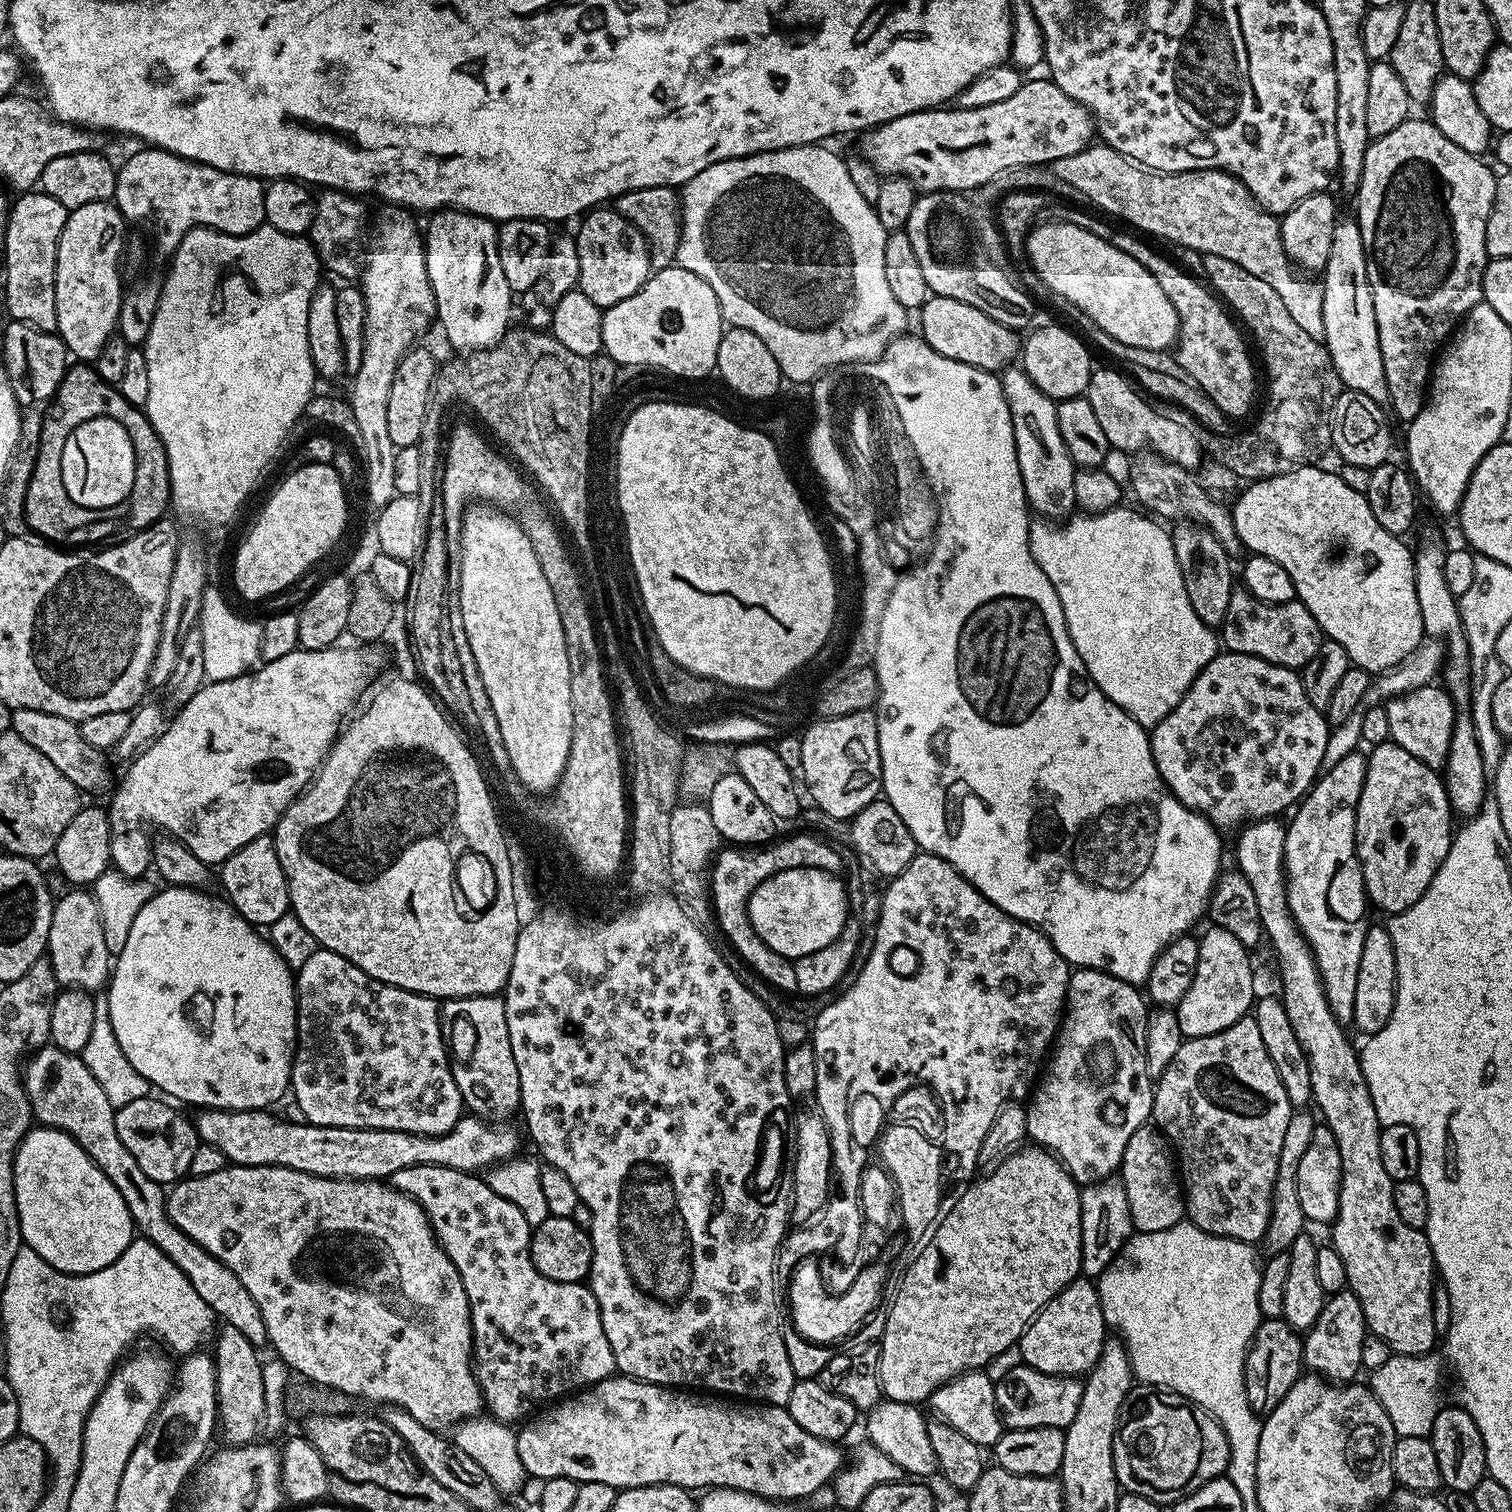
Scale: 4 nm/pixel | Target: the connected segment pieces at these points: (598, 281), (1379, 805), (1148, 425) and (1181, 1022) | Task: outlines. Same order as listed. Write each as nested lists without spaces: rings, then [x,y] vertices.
[[[612,206],[593,208],[579,224],[580,229],[574,232],[578,246],[578,291],[602,310],[638,292],[653,271],[643,234]]]
[[[1391,742],[1377,744],[1366,759],[1366,782],[1356,811],[1356,856],[1364,875],[1364,890],[1369,901],[1387,914],[1405,912],[1422,898],[1450,850],[1454,835],[1452,803],[1448,801],[1448,789],[1441,773],[1414,758],[1410,750],[1402,750],[1402,746]]]
[[[1097,367],[1088,383],[1088,401],[1090,406],[1094,406],[1094,414],[1102,426],[1102,431],[1106,433],[1109,445],[1115,451],[1117,448],[1120,452],[1128,452],[1127,454],[1145,450],[1154,452],[1162,459],[1174,462],[1182,468],[1196,470],[1200,460],[1202,461],[1202,449],[1196,440],[1195,431],[1188,424],[1170,422],[1170,418],[1162,418],[1162,414],[1158,414],[1155,407],[1137,391],[1133,381],[1125,376],[1112,368]]]
[[[1208,926],[1204,936],[1199,937],[1198,946],[1198,970],[1194,970],[1194,982],[1190,982],[1190,990],[1186,990],[1186,998],[1177,1004],[1174,1011],[1178,1018],[1178,1026],[1182,1026],[1182,1034],[1185,1038],[1194,1036],[1209,1036],[1218,1034],[1218,1030],[1226,1030],[1226,1026],[1234,1026],[1244,1016],[1249,1015],[1254,1004],[1252,996],[1252,964],[1248,961],[1249,949],[1234,938],[1234,934],[1215,926]]]

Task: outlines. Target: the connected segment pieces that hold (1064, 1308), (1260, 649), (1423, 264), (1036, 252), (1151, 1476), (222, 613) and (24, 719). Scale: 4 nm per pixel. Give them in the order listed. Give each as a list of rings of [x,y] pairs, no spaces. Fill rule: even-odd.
[[[1079,1276],[1067,1284],[1020,1336],[1018,1347],[1021,1361],[1029,1368],[1051,1376],[1082,1376],[1096,1365],[1108,1327],[1101,1310],[1096,1285],[1087,1277]]]
[[[1246,590],[1233,591],[1222,625],[1222,644],[1227,651],[1262,658],[1283,668],[1302,670],[1318,654],[1322,633],[1314,614],[1299,600],[1285,604],[1267,604]],[[1224,632],[1224,636],[1223,636]]]
[[[1416,119],[1404,120],[1402,126],[1394,126],[1390,134],[1377,136],[1369,143],[1360,187],[1354,193],[1354,216],[1360,222],[1366,250],[1366,270],[1374,298],[1382,366],[1386,370],[1388,404],[1391,415],[1403,422],[1418,418],[1424,409],[1434,357],[1453,335],[1458,321],[1484,299],[1482,278],[1490,259],[1486,250],[1486,222],[1494,202],[1497,177],[1481,157],[1466,154],[1462,146],[1454,146],[1442,130],[1432,125],[1431,119]]]
[[[1063,222],[1037,223],[1027,235],[1026,259],[1032,263],[1040,280],[1056,296],[1073,304],[1096,323],[1099,331],[1142,350],[1168,350],[1180,335],[1178,310],[1166,298],[1158,278],[1142,262],[1130,258],[1108,240]]]
[[[1137,1383],[1130,1394],[1126,1394],[1114,1438],[1116,1483],[1123,1491],[1142,1494],[1142,1498],[1150,1498],[1161,1506],[1171,1506],[1206,1482],[1225,1475],[1229,1458],[1230,1446],[1222,1426],[1193,1400],[1177,1392],[1157,1388],[1155,1384]]]
[[[214,584],[207,585],[203,592],[201,612],[196,626],[202,632],[204,670],[210,682],[228,681],[245,675],[245,672],[259,661],[262,624],[258,620],[244,620],[238,616]]]
[[[11,709],[12,724],[10,731],[18,734],[18,738],[30,742],[34,750],[46,754],[70,782],[80,789],[81,793],[100,792],[112,780],[112,772],[104,765],[105,753],[101,749],[90,746],[80,736],[80,726],[77,721],[58,718],[58,714],[46,714],[42,710]]]

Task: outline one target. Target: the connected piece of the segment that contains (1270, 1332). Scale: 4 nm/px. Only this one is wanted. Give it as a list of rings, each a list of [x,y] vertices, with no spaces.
[[[1261,1319],[1260,1325],[1252,1335],[1248,1353],[1244,1359],[1244,1385],[1246,1398],[1257,1414],[1267,1414],[1286,1398],[1286,1390],[1302,1375],[1304,1363],[1304,1342],[1301,1333],[1292,1328],[1284,1319]]]

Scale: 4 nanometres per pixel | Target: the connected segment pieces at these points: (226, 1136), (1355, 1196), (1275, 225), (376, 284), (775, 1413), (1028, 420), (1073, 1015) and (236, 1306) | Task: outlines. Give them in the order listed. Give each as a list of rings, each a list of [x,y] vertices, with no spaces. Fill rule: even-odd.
[[[206,1108],[199,1113],[200,1117],[195,1117],[196,1135],[201,1141],[210,1146],[218,1146],[218,1150],[222,1150],[225,1161],[232,1164],[277,1164],[283,1168],[290,1170],[298,1170],[306,1174],[314,1174],[315,1176],[325,1176],[326,1178],[338,1178],[339,1180],[384,1180],[390,1178],[394,1174],[398,1174],[398,1170],[406,1170],[406,1166],[450,1166],[454,1170],[462,1170],[463,1172],[471,1172],[473,1174],[483,1173],[485,1170],[497,1165],[503,1164],[506,1160],[511,1160],[517,1155],[516,1152],[520,1148],[520,1136],[514,1129],[508,1128],[507,1123],[492,1123],[480,1119],[475,1114],[461,1115],[459,1122],[451,1128],[446,1134],[441,1136],[415,1136],[413,1132],[399,1132],[398,1130],[374,1130],[373,1128],[339,1128],[338,1126],[318,1126],[317,1124],[306,1123],[304,1125],[294,1125],[279,1115],[271,1116],[273,1113],[268,1110],[253,1110],[250,1112],[229,1112],[226,1108]]]
[[[1265,818],[1245,823],[1239,829],[1240,837],[1236,840],[1235,867],[1250,882],[1250,890],[1254,890],[1254,898],[1258,902],[1260,927],[1263,935],[1272,939],[1272,948],[1276,951],[1276,964],[1280,967],[1280,988],[1286,1018],[1290,1018],[1290,1026],[1294,1026],[1294,1038],[1302,1046],[1306,1054],[1306,1062],[1310,1062],[1310,1086],[1312,1100],[1320,1107],[1319,1115],[1324,1115],[1323,1123],[1334,1134],[1338,1154],[1342,1158],[1342,1178],[1340,1179],[1340,1197],[1338,1198],[1338,1214],[1330,1225],[1332,1240],[1330,1246],[1338,1250],[1338,1258],[1346,1265],[1348,1288],[1362,1302],[1362,1314],[1368,1323],[1368,1331],[1373,1336],[1382,1338],[1388,1343],[1389,1349],[1398,1356],[1426,1356],[1437,1347],[1438,1333],[1434,1322],[1432,1309],[1432,1289],[1434,1287],[1434,1265],[1432,1263],[1432,1248],[1428,1237],[1421,1229],[1406,1226],[1402,1218],[1398,1218],[1398,1209],[1394,1206],[1392,1186],[1394,1181],[1382,1166],[1382,1150],[1380,1149],[1381,1122],[1374,1110],[1374,1102],[1370,1098],[1370,1090],[1366,1086],[1366,1078],[1360,1069],[1360,1057],[1357,1049],[1352,1049],[1348,1041],[1345,1025],[1337,1020],[1332,1012],[1328,996],[1324,992],[1324,984],[1320,981],[1320,968],[1316,965],[1316,957],[1312,955],[1312,947],[1304,939],[1296,919],[1288,909],[1288,895],[1284,885],[1284,843],[1287,827],[1279,824],[1279,819]]]
[[[1103,142],[1093,143],[1078,154],[1070,154],[1070,158],[1058,158],[1050,165],[1050,169],[1057,181],[1077,188],[1090,203],[1101,208],[1099,209],[1101,213],[1109,212],[1104,213],[1109,217],[1121,216],[1125,220],[1123,221],[1125,225],[1133,224],[1134,227],[1141,228],[1136,229],[1141,233],[1149,232],[1144,233],[1149,237],[1161,236],[1162,239],[1169,240],[1169,245],[1180,245],[1196,250],[1204,256],[1230,258],[1230,262],[1238,262],[1242,270],[1250,270],[1250,274],[1262,278],[1262,282],[1270,282],[1270,287],[1276,291],[1278,298],[1282,298],[1286,310],[1290,310],[1294,322],[1298,322],[1298,326],[1302,326],[1302,330],[1310,334],[1310,338],[1323,341],[1323,283],[1297,269],[1282,246],[1280,220],[1273,213],[1266,211],[1236,176],[1231,176],[1229,172],[1218,168],[1193,172],[1154,172],[1151,168],[1146,168],[1130,157],[1122,155],[1118,150],[1109,148]]]
[[[384,206],[376,216],[376,225],[371,225],[370,232],[376,237],[366,248],[362,260],[362,271],[358,277],[358,287],[364,293],[366,302],[366,330],[364,331],[364,349],[362,350],[362,366],[351,377],[352,397],[347,397],[347,404],[354,410],[354,422],[358,422],[359,455],[362,457],[362,484],[366,489],[366,500],[376,510],[385,508],[396,497],[394,486],[394,458],[396,447],[390,442],[390,422],[386,418],[390,414],[390,386],[394,382],[394,374],[400,365],[400,359],[408,353],[409,348],[428,327],[433,327],[436,320],[436,299],[430,286],[430,278],[426,274],[426,258],[424,257],[424,236],[416,229],[417,217],[407,208]]]
[[[613,1374],[591,1388],[545,1407],[524,1426],[516,1432],[516,1438],[518,1455],[528,1476],[543,1480],[565,1476],[577,1482],[606,1482],[606,1486],[617,1490],[655,1484],[673,1484],[689,1490],[736,1488],[768,1501],[787,1502],[810,1497],[814,1490],[827,1485],[842,1467],[840,1452],[836,1449],[839,1447],[814,1438],[814,1434],[806,1434],[806,1430],[790,1418],[787,1407],[763,1402],[729,1402],[692,1390],[647,1384],[623,1374]]]
[[[1020,366],[1005,368],[1000,376],[1000,385],[1006,398],[1006,406],[1010,406],[1018,470],[1022,474],[1022,486],[1028,499],[1028,507],[1037,517],[1053,522],[1063,521],[1071,517],[1076,508],[1074,474],[1078,469],[1072,463],[1070,450],[1066,450],[1062,430],[1058,430],[1057,401],[1042,394],[1042,390],[1038,390],[1038,386]]]
[[[1076,968],[1068,977],[1068,998],[1058,1043],[1042,1079],[1031,1093],[1032,1104],[1027,1105],[1028,1134],[1039,1147],[1047,1148],[1081,1186],[1109,1179],[1121,1167],[1130,1136],[1149,1123],[1154,1091],[1154,1077],[1146,1070],[1149,1011],[1149,1005],[1137,985],[1127,984],[1108,972]]]
[[[49,1042],[42,1048],[37,1048],[27,1057],[22,1068],[24,1089],[32,1107],[33,1117],[45,1128],[56,1128],[67,1136],[72,1136],[78,1146],[96,1163],[98,1170],[114,1182],[114,1190],[122,1194],[122,1202],[132,1215],[135,1231],[143,1239],[154,1242],[186,1278],[190,1278],[190,1286],[198,1290],[202,1302],[210,1306],[210,1310],[223,1323],[234,1326],[245,1338],[257,1346],[268,1344],[266,1322],[262,1322],[262,1310],[258,1310],[258,1302],[250,1298],[250,1290],[242,1286],[238,1274],[230,1270],[214,1254],[207,1252],[201,1244],[194,1242],[168,1216],[166,1192],[161,1185],[156,1184],[142,1170],[138,1170],[138,1162],[134,1162],[130,1150],[122,1146],[122,1138],[118,1138],[116,1129],[116,1109],[112,1108],[106,1093],[94,1074],[87,1069],[77,1053],[67,1052]]]

